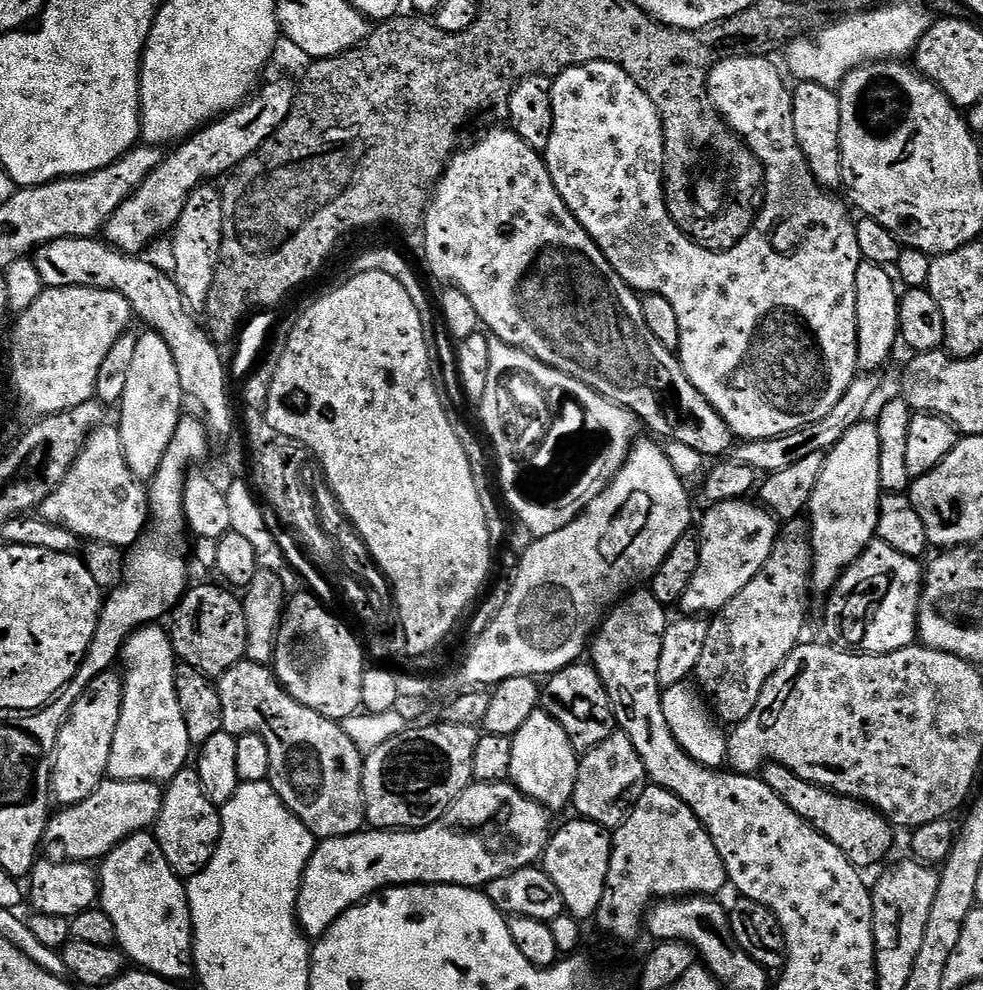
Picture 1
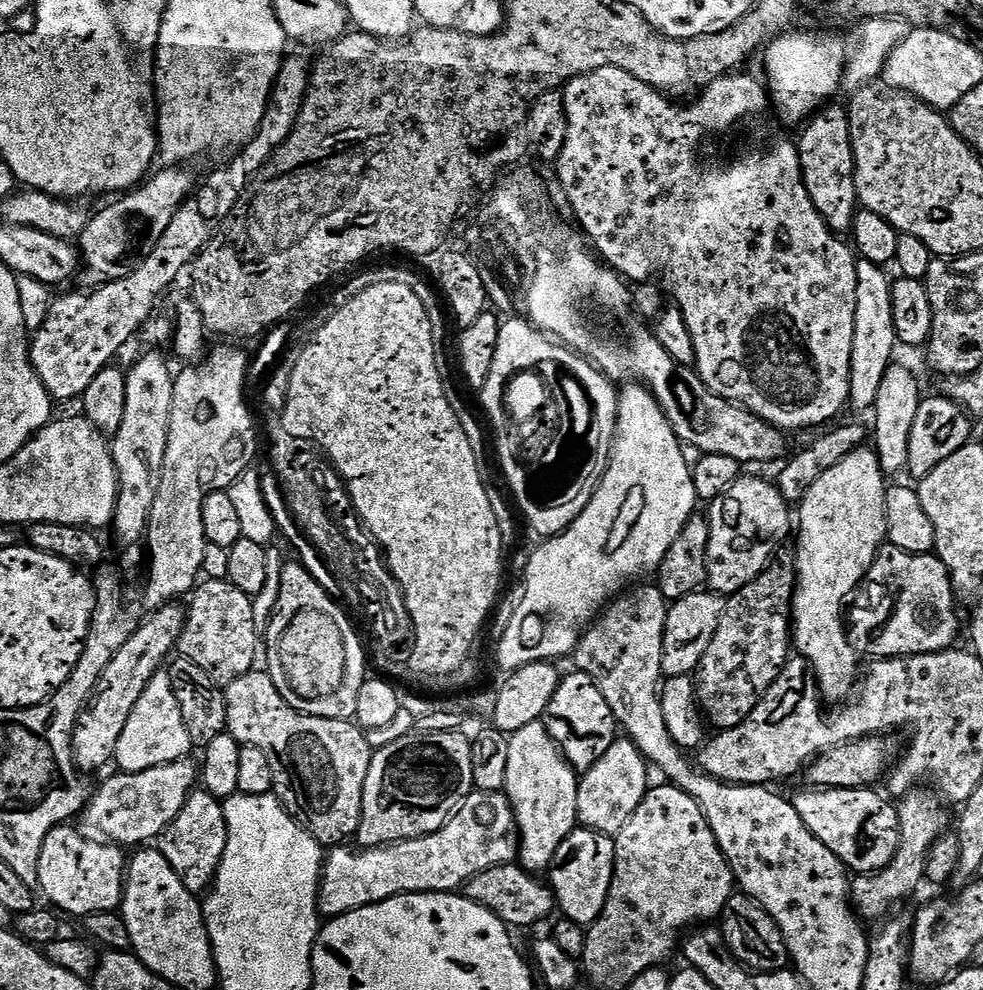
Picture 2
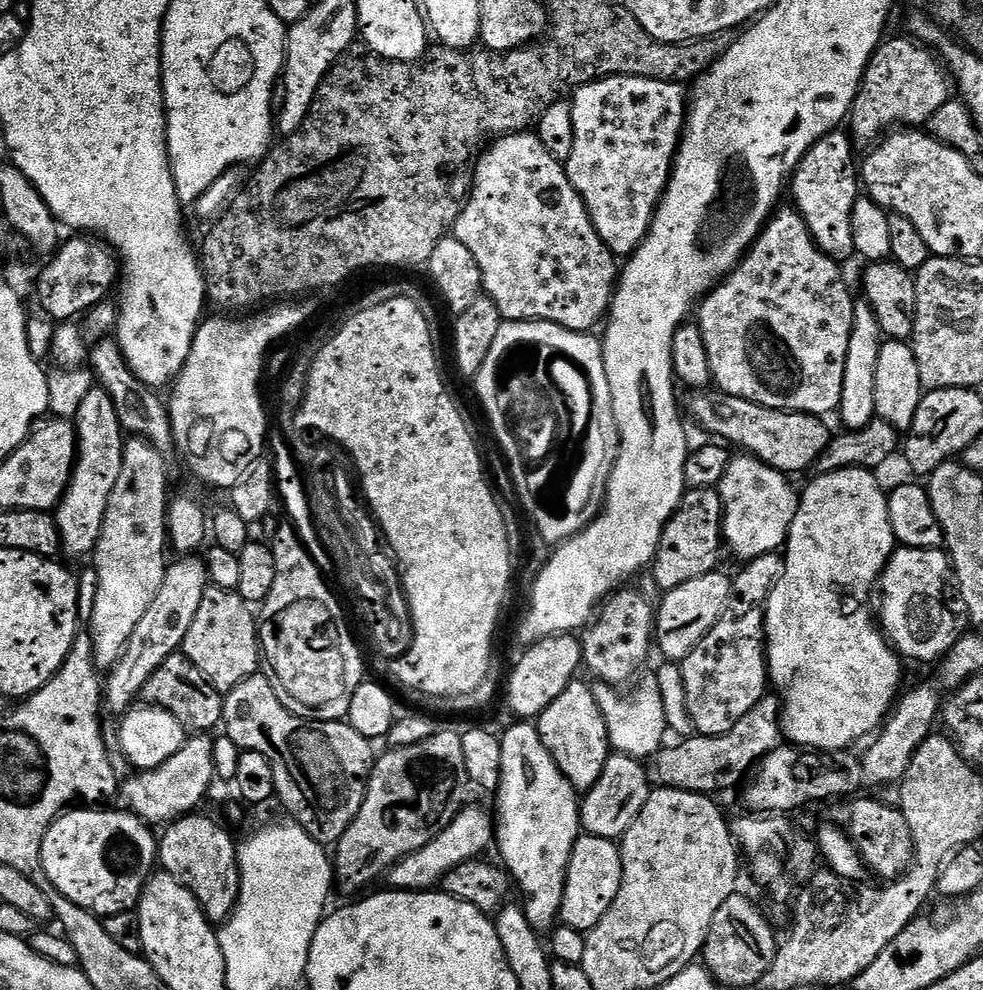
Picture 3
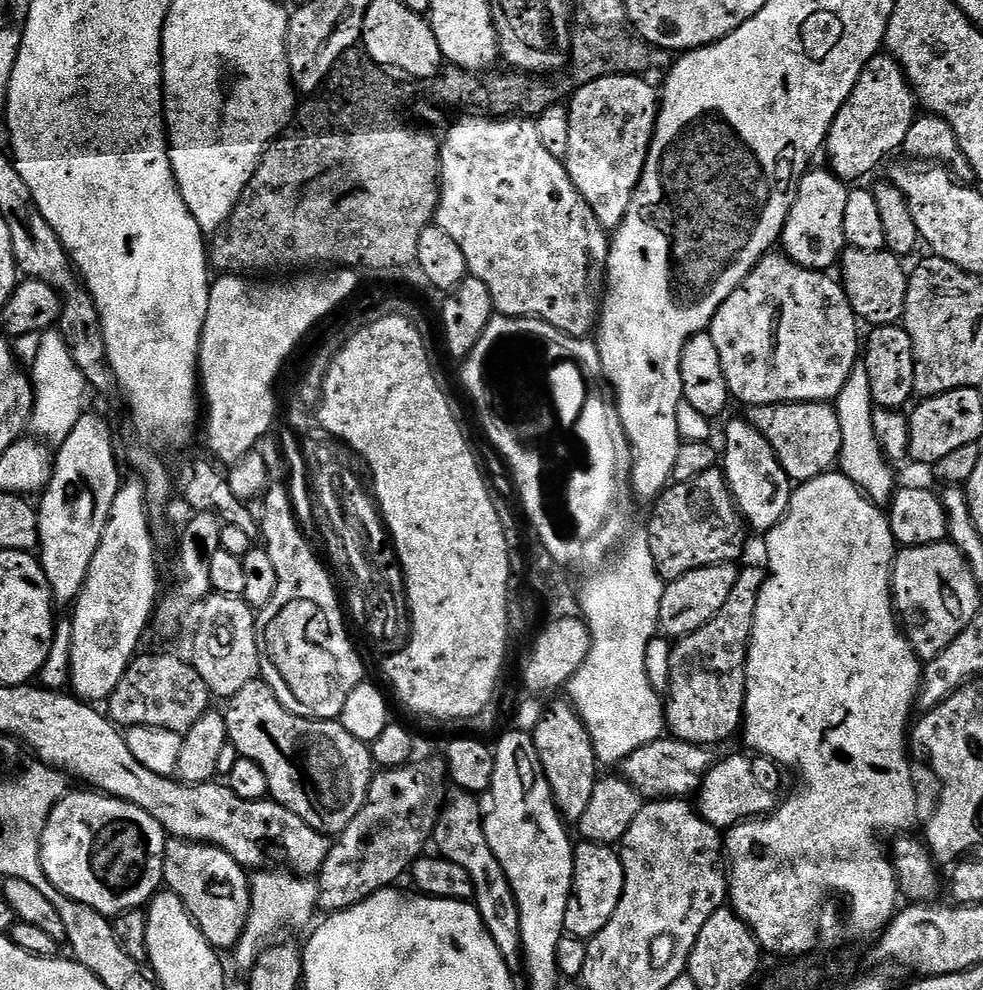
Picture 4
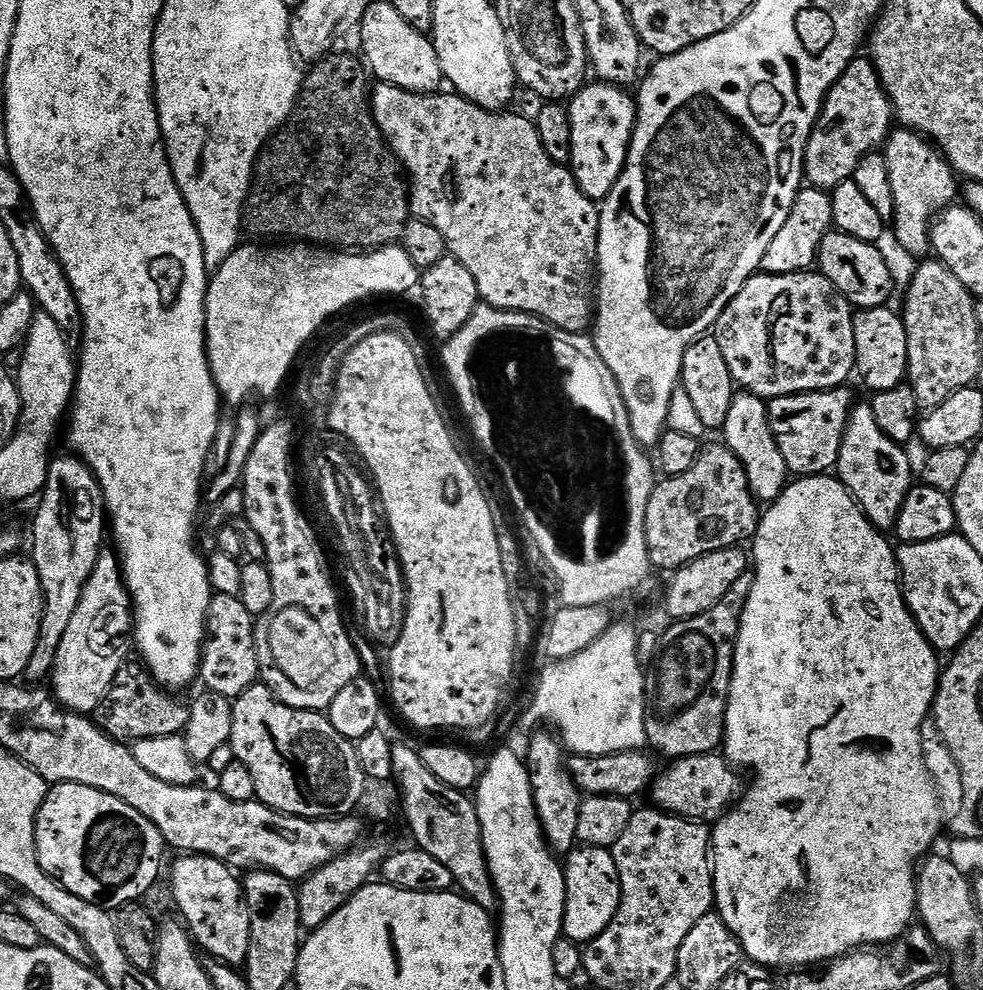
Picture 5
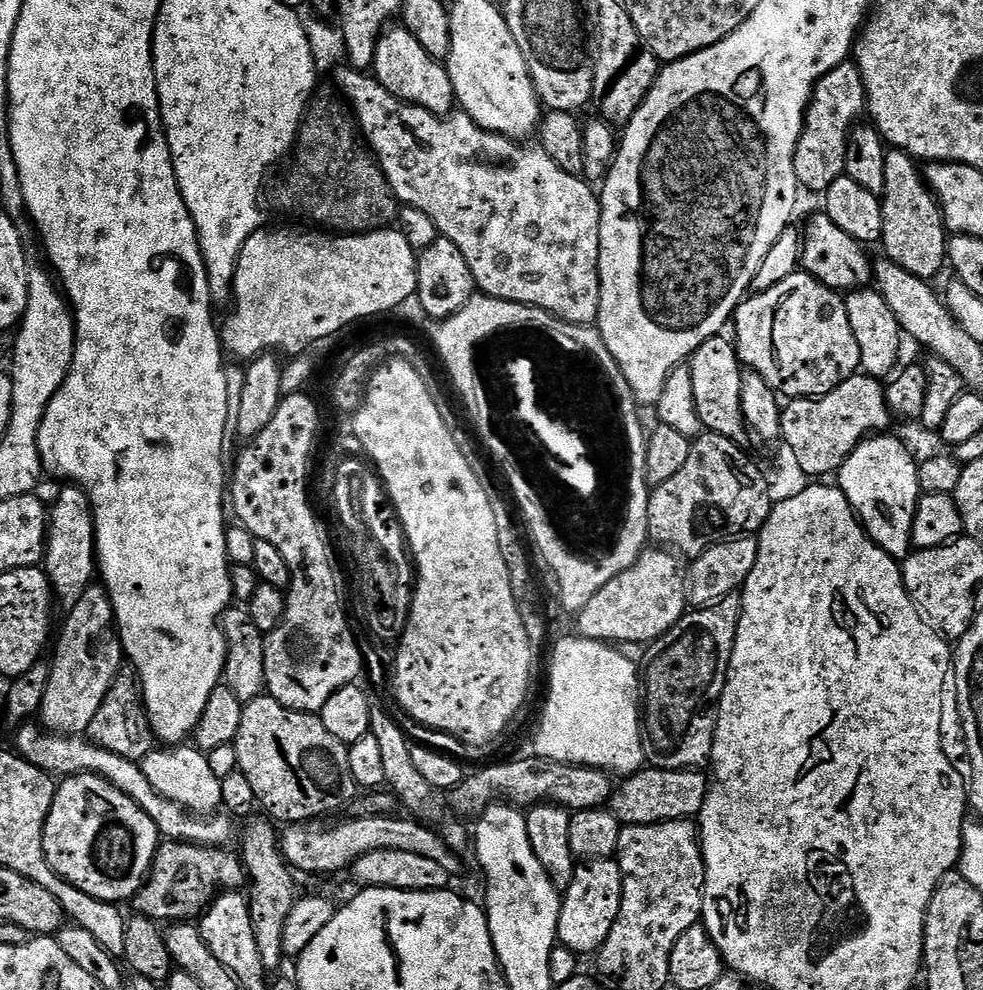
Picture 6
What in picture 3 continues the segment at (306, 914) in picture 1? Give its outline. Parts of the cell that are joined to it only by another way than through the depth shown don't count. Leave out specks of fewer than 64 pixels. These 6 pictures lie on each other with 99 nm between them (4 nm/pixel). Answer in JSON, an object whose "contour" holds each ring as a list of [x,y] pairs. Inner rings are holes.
{"contour":[[[464,808],[456,817],[454,816],[437,831],[430,843],[414,850],[414,854],[402,858],[391,868],[393,889],[402,892],[423,892],[435,889],[447,872],[457,868],[462,862],[483,857],[484,851],[488,847],[490,849],[493,847],[494,820],[489,813],[487,816],[480,808]]]}

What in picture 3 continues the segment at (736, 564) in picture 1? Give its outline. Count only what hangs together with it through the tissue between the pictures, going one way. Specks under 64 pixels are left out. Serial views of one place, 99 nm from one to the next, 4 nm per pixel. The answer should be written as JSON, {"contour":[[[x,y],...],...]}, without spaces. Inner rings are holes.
{"contour":[[[736,454],[728,461],[726,474],[722,474],[718,491],[724,507],[724,544],[740,559],[740,562],[757,560],[759,556],[770,556],[783,549],[790,526],[794,522],[794,514],[800,505],[798,492],[792,489],[792,484],[785,473],[779,472],[768,464],[763,464],[757,456]]]}

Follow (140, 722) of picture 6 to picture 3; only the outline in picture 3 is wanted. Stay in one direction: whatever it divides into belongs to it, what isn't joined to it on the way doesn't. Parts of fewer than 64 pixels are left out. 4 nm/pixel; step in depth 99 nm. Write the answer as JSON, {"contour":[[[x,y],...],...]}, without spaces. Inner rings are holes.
{"contour":[[[182,654],[166,658],[166,662],[162,662],[162,666],[148,676],[142,696],[148,699],[145,701],[149,705],[164,708],[186,730],[195,730],[200,734],[211,733],[211,728],[219,729],[224,719],[224,696],[214,690],[214,686],[206,682],[202,670],[198,670],[198,666]]]}

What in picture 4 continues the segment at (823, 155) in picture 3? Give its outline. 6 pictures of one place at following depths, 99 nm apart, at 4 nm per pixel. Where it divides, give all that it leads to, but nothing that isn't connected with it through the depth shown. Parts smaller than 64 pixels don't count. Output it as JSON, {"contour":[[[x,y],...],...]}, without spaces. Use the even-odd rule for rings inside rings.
{"contour":[[[827,167],[815,168],[800,177],[800,185],[796,187],[796,197],[788,211],[779,243],[784,244],[783,255],[798,266],[815,272],[828,272],[837,267],[840,257],[844,255],[846,245],[842,221],[850,188]]]}

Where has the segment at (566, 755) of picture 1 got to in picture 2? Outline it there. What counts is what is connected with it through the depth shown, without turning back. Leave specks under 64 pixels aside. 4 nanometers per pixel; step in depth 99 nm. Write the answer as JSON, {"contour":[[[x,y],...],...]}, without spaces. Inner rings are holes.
{"contour":[[[542,722],[522,726],[522,730],[508,736],[510,759],[506,762],[506,782],[503,793],[516,819],[518,833],[518,863],[533,874],[543,873],[552,864],[558,846],[578,827],[578,786],[580,781],[575,768],[560,753],[560,747],[550,738]]]}

